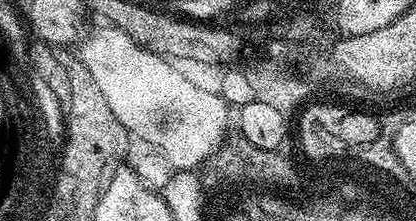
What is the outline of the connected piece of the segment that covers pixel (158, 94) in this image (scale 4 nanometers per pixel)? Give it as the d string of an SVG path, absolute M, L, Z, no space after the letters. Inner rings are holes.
M86 26L78 34L78 38L86 47L101 46L105 54L111 55L111 58L98 61L97 55L91 53L87 69L91 78L99 85L109 108L120 115L121 122L136 128L141 135L152 134L156 142L171 153L173 163L184 167L199 163L198 159L205 160L205 155L211 150L220 152L223 147L221 142L224 141L229 127L231 131L231 107L220 94L216 90L208 91L207 88L192 83L187 76L180 75L177 71L169 71L165 75L166 60L162 56L135 43L119 27L101 26L103 27ZM164 115L173 118L165 127L166 133L163 128L157 127L157 119Z

